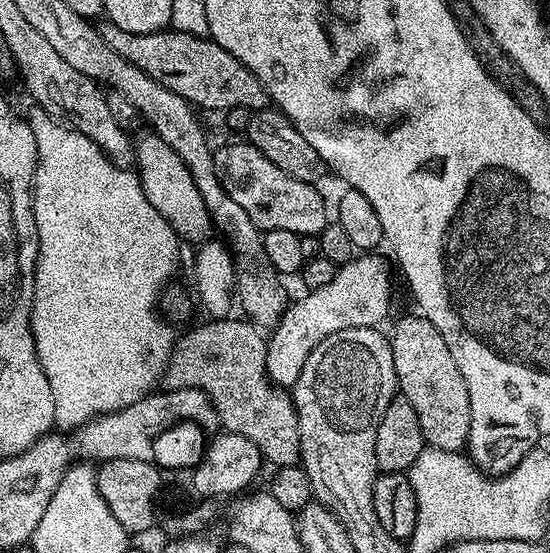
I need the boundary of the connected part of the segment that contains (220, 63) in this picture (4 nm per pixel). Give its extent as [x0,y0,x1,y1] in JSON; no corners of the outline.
[99,19,269,111]

